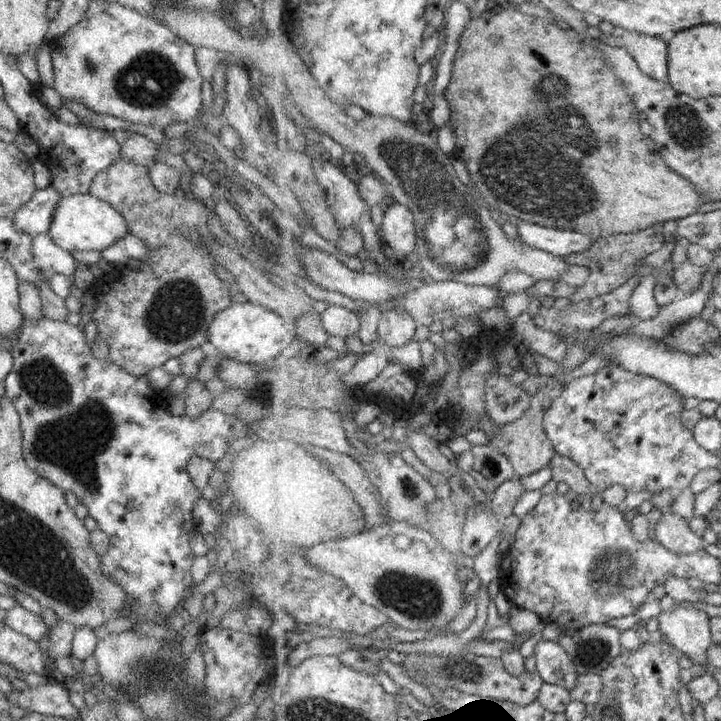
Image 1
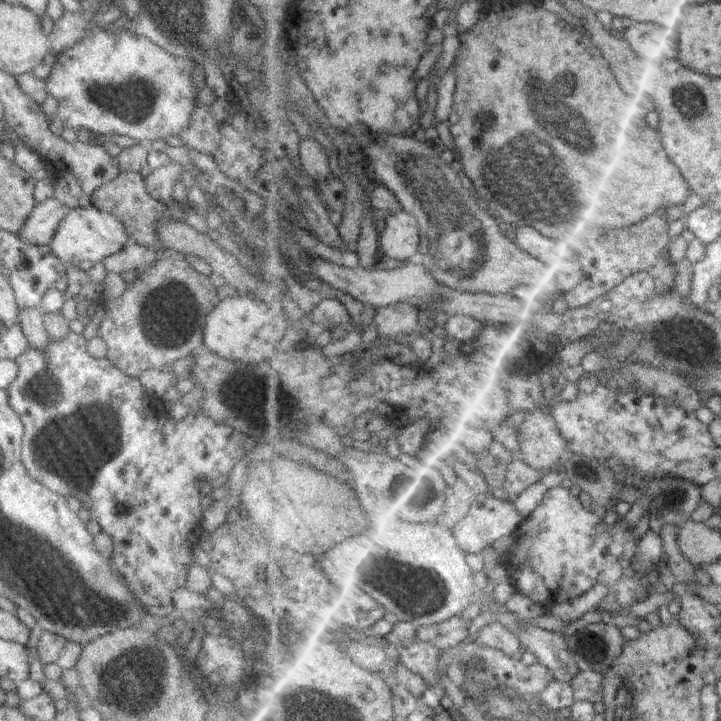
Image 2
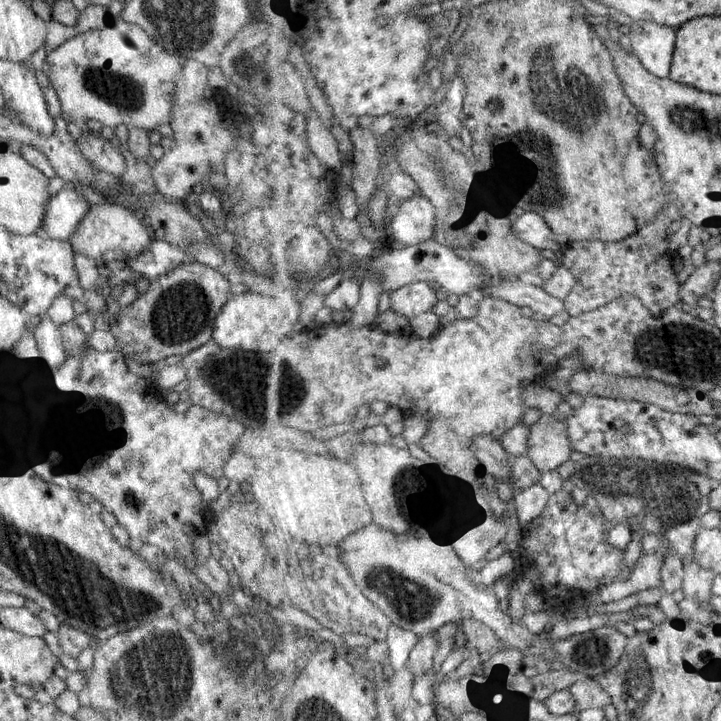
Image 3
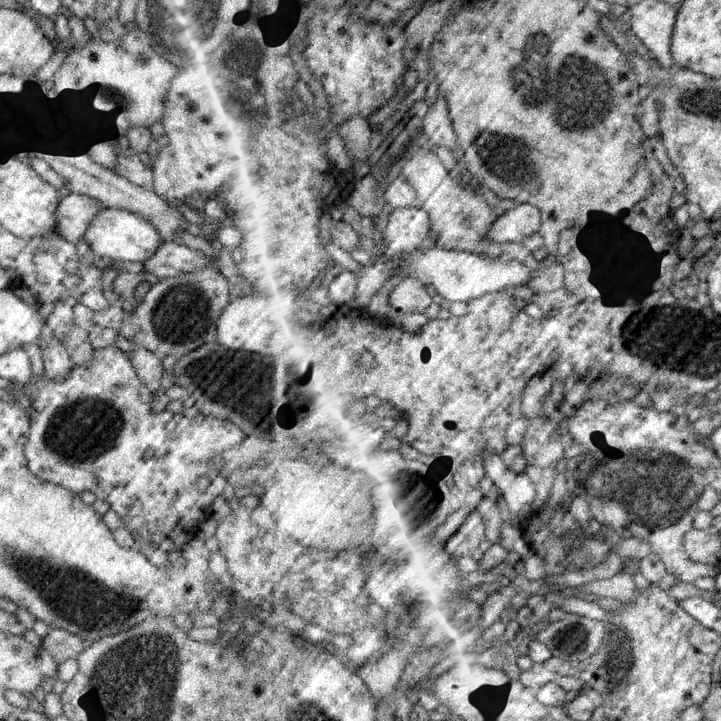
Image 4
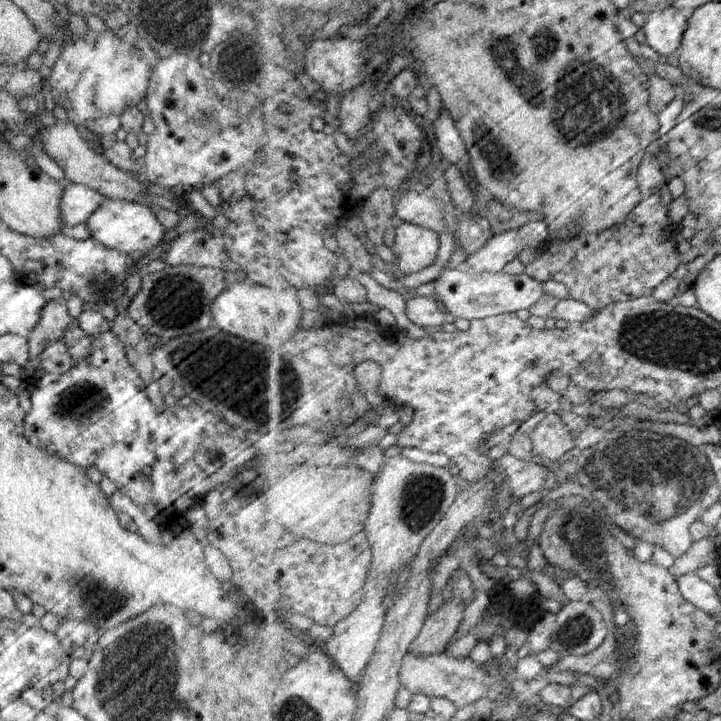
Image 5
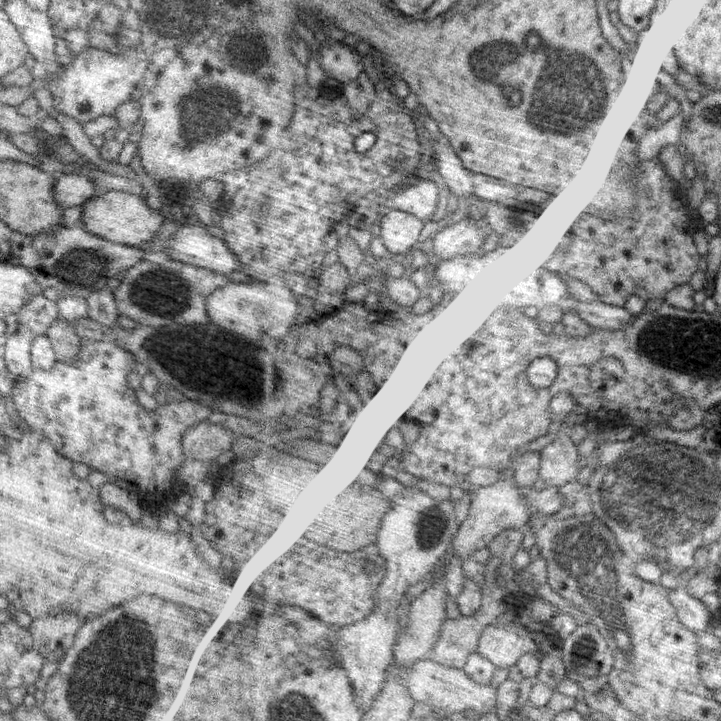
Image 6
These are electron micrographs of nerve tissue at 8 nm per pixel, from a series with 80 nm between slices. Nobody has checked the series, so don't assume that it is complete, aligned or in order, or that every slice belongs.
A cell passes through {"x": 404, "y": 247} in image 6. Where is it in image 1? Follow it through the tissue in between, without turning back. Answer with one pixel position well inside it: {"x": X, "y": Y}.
{"x": 399, "y": 229}

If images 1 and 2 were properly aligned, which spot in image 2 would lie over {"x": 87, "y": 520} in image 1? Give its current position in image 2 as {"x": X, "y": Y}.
{"x": 85, "y": 529}

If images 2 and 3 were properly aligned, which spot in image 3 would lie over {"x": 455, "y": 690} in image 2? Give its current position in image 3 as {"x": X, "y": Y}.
{"x": 448, "y": 702}

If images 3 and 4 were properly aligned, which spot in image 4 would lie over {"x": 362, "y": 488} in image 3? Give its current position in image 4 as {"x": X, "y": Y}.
{"x": 366, "y": 496}

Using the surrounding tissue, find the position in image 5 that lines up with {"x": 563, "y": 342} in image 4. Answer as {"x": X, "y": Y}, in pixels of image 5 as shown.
{"x": 565, "y": 349}

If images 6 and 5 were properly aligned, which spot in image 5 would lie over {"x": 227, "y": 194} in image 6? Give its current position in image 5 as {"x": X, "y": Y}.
{"x": 225, "y": 197}

